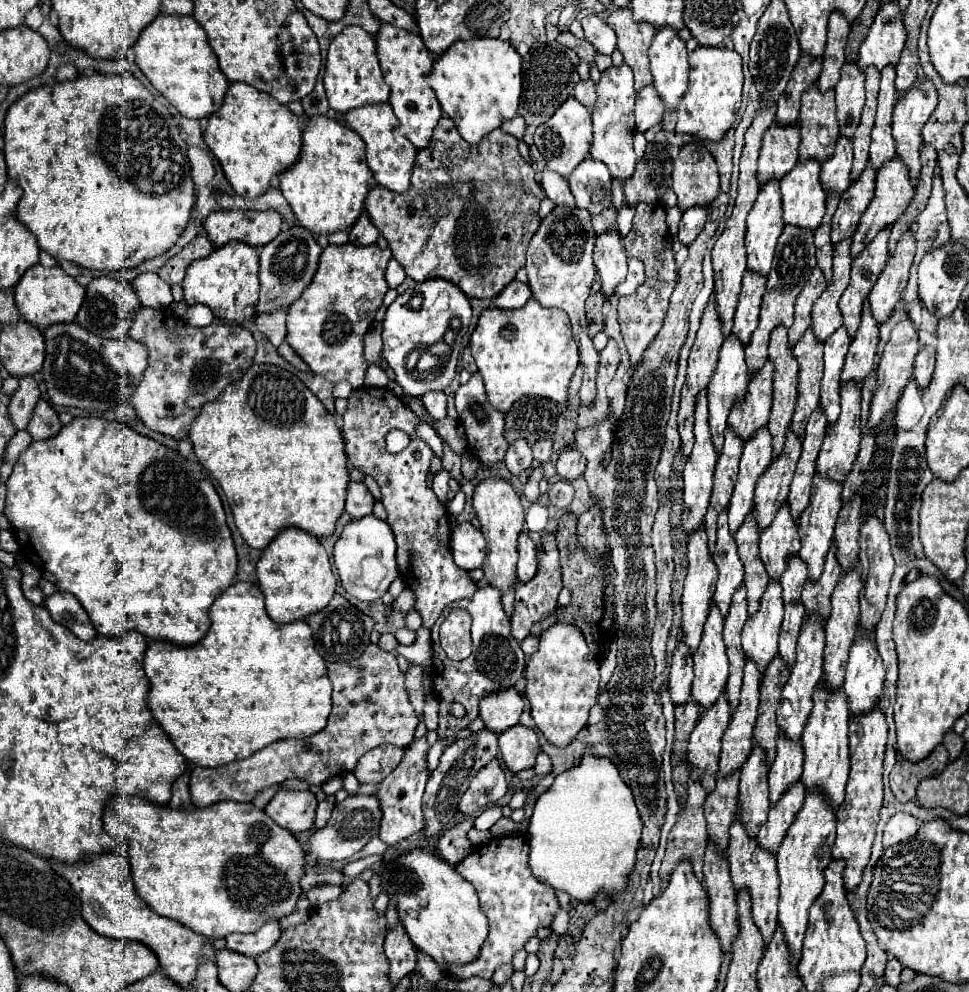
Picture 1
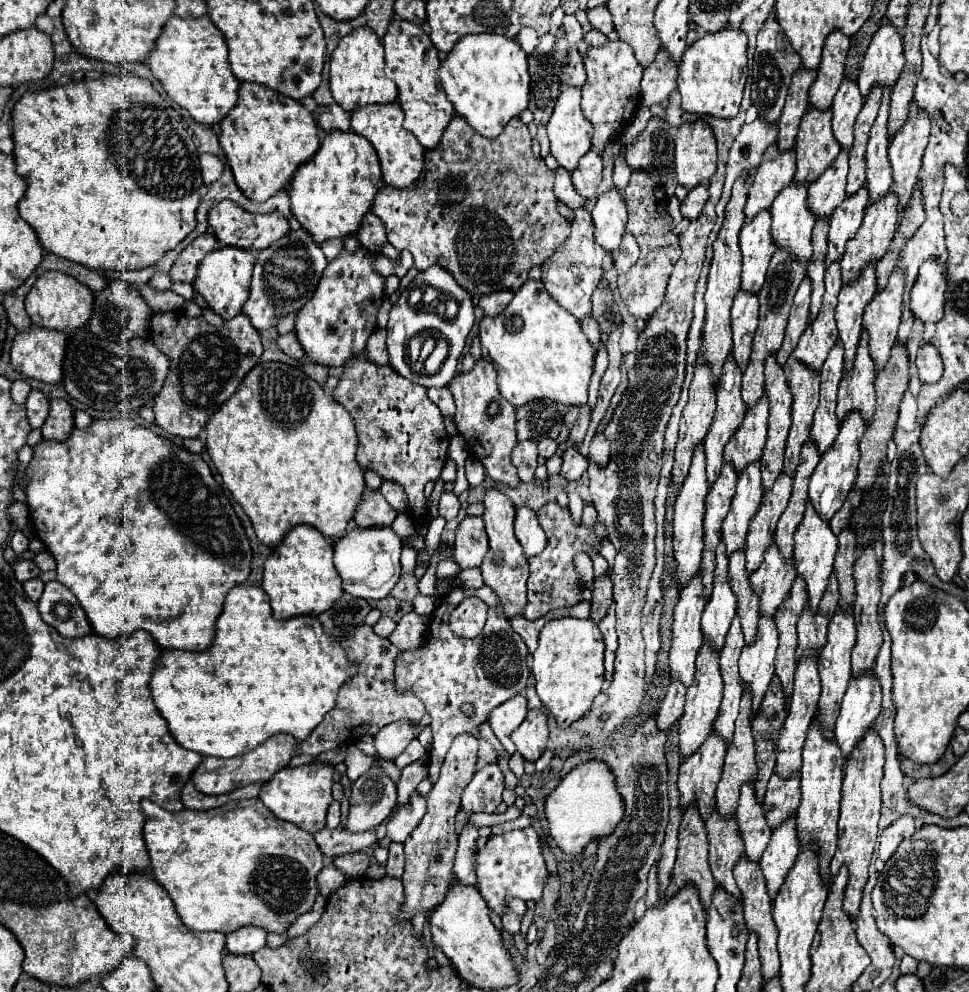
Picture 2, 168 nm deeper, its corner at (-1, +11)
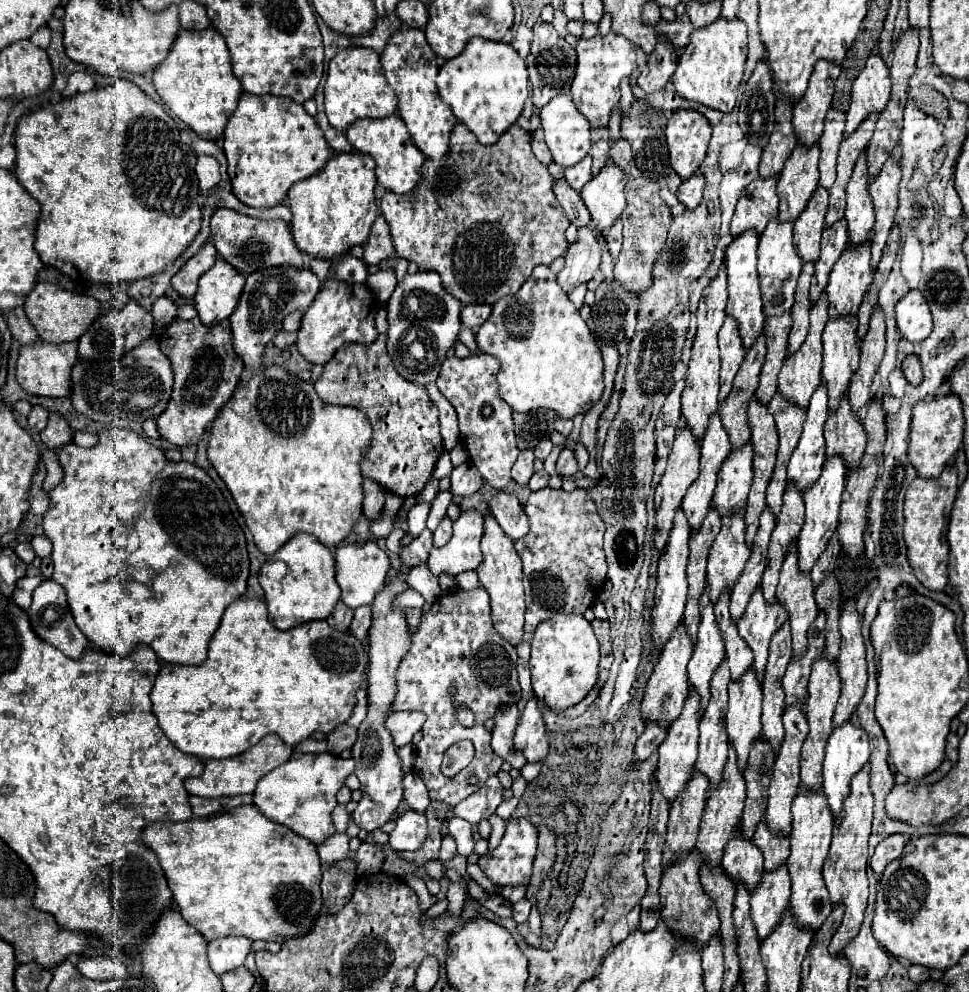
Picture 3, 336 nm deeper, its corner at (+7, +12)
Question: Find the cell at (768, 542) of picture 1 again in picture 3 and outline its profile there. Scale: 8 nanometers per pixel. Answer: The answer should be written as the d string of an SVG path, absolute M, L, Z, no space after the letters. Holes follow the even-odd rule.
M756 588L738 624L738 632L740 632L740 638L744 638L748 648L754 652L752 668L760 682L764 682L764 674L766 674L770 638L776 634L776 630L780 630L780 626L786 620L788 620L786 608L780 602L774 602L772 606L768 606L762 596L762 588Z

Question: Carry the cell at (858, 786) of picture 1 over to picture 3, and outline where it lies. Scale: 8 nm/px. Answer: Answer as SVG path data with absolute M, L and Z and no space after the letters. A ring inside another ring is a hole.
M866 764L854 778L850 796L844 800L844 808L840 816L834 820L834 836L830 844L830 852L824 862L824 882L830 892L830 900L834 906L844 906L844 920L836 934L832 936L830 950L832 954L842 954L848 942L858 934L864 910L868 904L868 878L866 878L866 860L868 860L868 838L870 838L870 824L872 824L872 792L868 786L870 780L870 766Z

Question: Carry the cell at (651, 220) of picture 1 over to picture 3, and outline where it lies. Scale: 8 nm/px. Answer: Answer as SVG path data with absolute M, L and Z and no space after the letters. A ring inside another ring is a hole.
M624 138L616 140L610 148L610 158L616 166L620 166L628 174L628 182L626 182L628 204L620 216L622 224L624 224L624 244L622 244L620 258L614 266L614 274L616 274L618 282L622 284L622 288L638 294L652 284L652 266L666 242L666 234L668 234L672 216L670 216L670 208L664 204L664 200L658 194L660 186L656 182L652 182L650 178L646 178L636 168L628 140L624 140Z

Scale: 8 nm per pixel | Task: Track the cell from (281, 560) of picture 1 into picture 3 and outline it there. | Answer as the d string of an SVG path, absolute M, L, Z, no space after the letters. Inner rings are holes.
M296 534L274 556L270 557L270 560L262 566L260 584L264 588L270 622L278 630L290 630L294 626L300 626L312 620L326 620L340 600L340 586L334 578L334 552L324 544L320 544L312 534Z

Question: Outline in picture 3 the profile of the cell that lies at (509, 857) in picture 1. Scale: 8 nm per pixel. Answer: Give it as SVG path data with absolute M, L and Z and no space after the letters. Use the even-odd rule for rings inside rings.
M526 818L508 820L504 838L492 856L482 856L478 866L496 884L530 882L538 848L538 830Z

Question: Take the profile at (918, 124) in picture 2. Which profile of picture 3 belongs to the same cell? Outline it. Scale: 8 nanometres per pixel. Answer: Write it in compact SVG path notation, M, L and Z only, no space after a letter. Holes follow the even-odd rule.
M888 158L878 178L870 184L870 198L876 210L876 222L870 238L870 250L872 250L872 272L876 272L876 266L882 256L882 248L888 240L890 228L894 224L894 214L898 208L898 182L900 182L900 164Z

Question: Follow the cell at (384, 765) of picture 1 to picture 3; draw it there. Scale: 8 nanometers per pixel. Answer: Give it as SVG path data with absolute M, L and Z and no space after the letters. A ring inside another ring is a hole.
M406 710L406 712L392 712L386 720L388 730L394 736L394 744L396 746L404 746L412 742L412 736L422 730L426 718L422 712L416 710Z

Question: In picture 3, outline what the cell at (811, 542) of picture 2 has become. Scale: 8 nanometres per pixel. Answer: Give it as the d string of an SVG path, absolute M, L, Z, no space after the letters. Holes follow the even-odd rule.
M796 546L790 548L784 566L780 570L780 582L776 590L776 600L782 602L788 610L790 620L790 632L792 632L792 654L794 658L800 658L804 650L808 648L808 628L818 616L814 590L810 574L804 574L798 568L798 552Z

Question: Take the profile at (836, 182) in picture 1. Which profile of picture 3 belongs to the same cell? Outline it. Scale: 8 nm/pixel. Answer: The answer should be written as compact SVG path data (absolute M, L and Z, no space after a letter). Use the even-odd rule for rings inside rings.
M818 188L810 198L806 210L794 222L794 242L802 264L816 262L820 256L820 236L826 210L828 210L828 192L824 188Z

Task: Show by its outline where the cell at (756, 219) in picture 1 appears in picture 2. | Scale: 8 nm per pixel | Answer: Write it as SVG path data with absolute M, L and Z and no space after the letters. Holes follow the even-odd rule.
M760 211L760 215L744 223L740 231L740 249L744 259L742 289L746 291L756 293L764 285L770 257L776 251L770 227L772 227L772 217L768 215L768 211Z

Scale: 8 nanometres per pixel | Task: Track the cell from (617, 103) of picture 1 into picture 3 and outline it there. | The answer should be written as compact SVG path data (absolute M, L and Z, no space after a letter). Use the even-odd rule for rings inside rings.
M608 32L606 36L596 34L594 38L582 38L576 44L578 66L572 82L572 100L574 106L586 114L590 124L608 124L610 110L620 102L620 80L630 76L634 70L642 70L646 62L646 54L636 50L632 42L628 42L622 34Z

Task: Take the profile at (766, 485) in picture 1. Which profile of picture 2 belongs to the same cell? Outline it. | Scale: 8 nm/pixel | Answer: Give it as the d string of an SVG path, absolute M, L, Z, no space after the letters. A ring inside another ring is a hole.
M786 471L780 473L780 479L772 485L772 489L764 491L764 499L760 501L760 511L752 515L752 531L748 531L746 539L746 569L752 573L762 563L762 553L774 537L776 523L784 513L788 499L792 493L792 475Z

